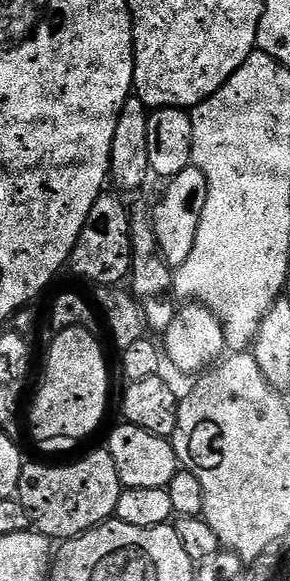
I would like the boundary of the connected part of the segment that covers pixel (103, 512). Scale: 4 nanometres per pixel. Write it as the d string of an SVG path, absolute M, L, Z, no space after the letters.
M101 449L83 456L78 463L65 463L62 467L26 462L21 469L16 498L40 534L53 541L68 541L114 518L122 490L111 453Z

